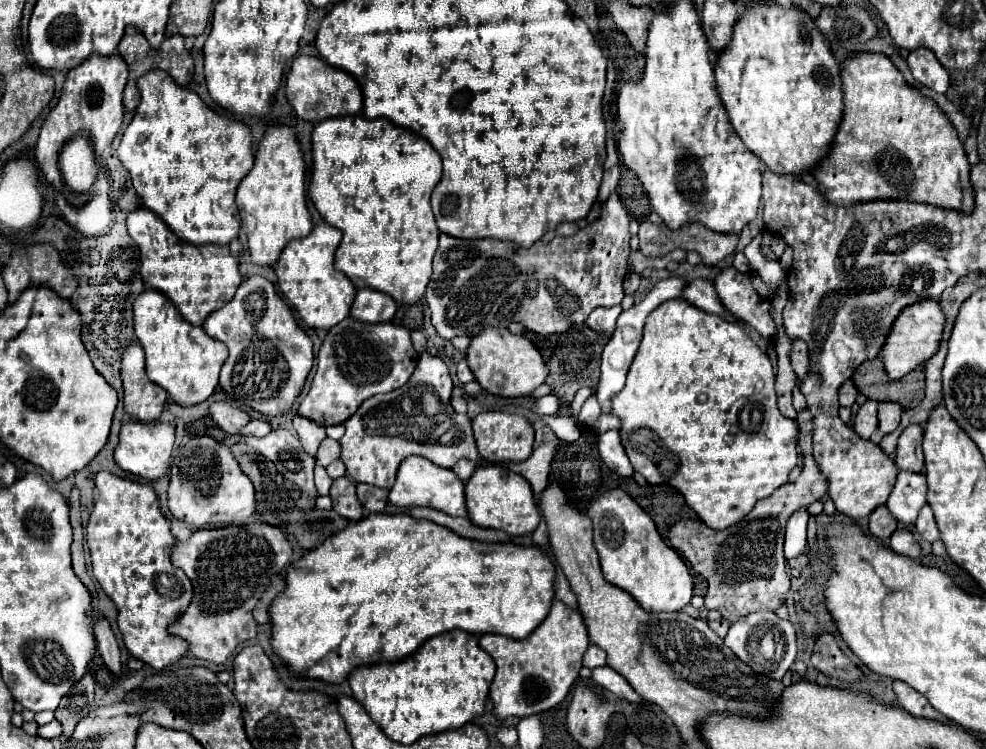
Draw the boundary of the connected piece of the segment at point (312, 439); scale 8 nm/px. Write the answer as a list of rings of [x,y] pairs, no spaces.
[[[295,415],[293,427],[295,427],[297,435],[299,435],[299,441],[301,441],[303,449],[305,449],[307,453],[317,455],[317,449],[319,449],[321,441],[327,437],[325,427],[313,423],[311,419],[307,419],[307,417],[303,417],[303,415]]]

